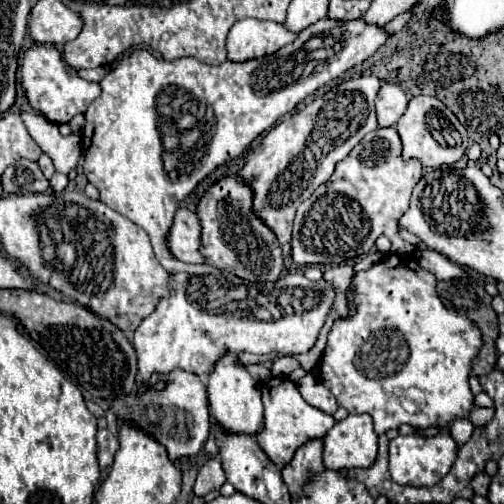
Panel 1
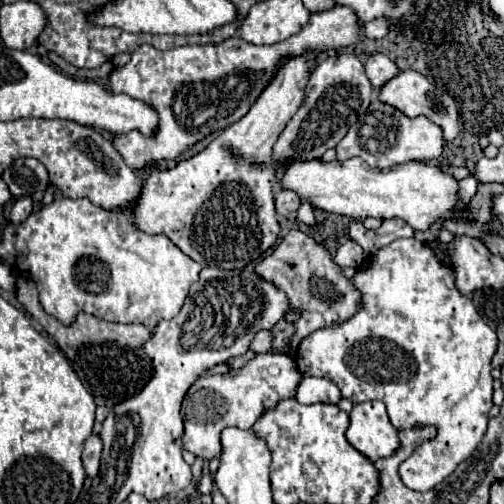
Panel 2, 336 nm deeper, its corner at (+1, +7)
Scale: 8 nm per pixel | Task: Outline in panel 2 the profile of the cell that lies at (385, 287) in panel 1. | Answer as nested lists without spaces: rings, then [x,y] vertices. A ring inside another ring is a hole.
[[[396,238],[380,248],[370,260],[368,270],[360,270],[352,280],[362,294],[360,312],[346,322],[316,330],[304,338],[296,354],[298,370],[304,376],[332,380],[342,396],[354,404],[382,400],[396,428],[414,428],[418,424],[434,426],[438,432],[435,438],[416,448],[400,466],[402,482],[416,492],[426,492],[472,456],[486,434],[488,412],[492,408],[490,360],[498,346],[496,332],[482,320],[472,300],[456,290],[454,270],[444,268],[434,250],[416,238]]]

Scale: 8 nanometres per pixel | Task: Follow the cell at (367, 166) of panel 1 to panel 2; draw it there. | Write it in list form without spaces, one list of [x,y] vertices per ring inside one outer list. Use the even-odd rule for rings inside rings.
[[[374,96],[366,114],[356,124],[352,124],[346,136],[338,142],[336,154],[338,154],[338,160],[360,156],[374,168],[390,168],[410,160],[418,160],[418,162],[436,160],[440,158],[442,148],[444,148],[444,138],[442,138],[442,128],[438,124],[434,124],[426,116],[408,118],[406,114],[398,112],[398,108],[384,104]]]

